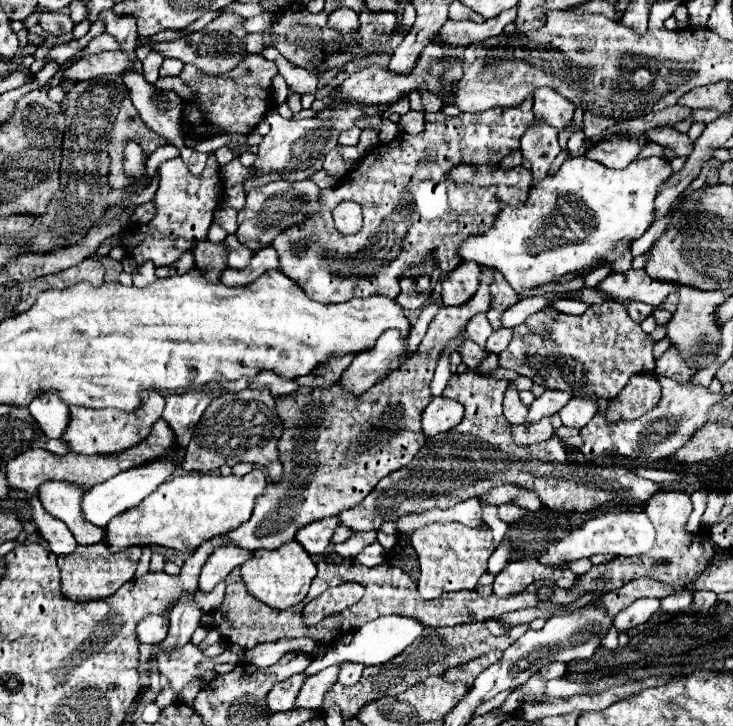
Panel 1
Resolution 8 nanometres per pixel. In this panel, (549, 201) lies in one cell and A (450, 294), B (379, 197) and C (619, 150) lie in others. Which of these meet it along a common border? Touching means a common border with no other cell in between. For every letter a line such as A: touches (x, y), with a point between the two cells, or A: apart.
A: touches (473, 261)
B: touches (491, 224)
C: touches (605, 165)

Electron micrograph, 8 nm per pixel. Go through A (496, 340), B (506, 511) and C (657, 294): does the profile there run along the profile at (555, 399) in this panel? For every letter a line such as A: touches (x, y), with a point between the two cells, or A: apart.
A: apart
B: apart
C: apart

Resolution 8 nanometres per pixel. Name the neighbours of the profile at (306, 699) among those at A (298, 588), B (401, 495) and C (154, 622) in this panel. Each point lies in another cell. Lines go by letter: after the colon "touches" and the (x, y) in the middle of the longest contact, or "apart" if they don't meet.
A: apart
B: apart
C: apart

